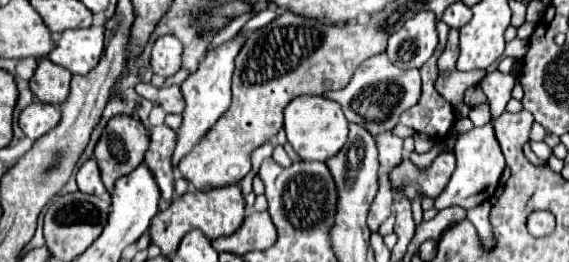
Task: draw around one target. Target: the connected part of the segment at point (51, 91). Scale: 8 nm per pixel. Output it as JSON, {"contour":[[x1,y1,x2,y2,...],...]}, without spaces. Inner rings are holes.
{"contour":[[40,58,28,86,40,102,60,104,68,96,70,78,72,78,72,74,66,68,52,64,48,58]]}

